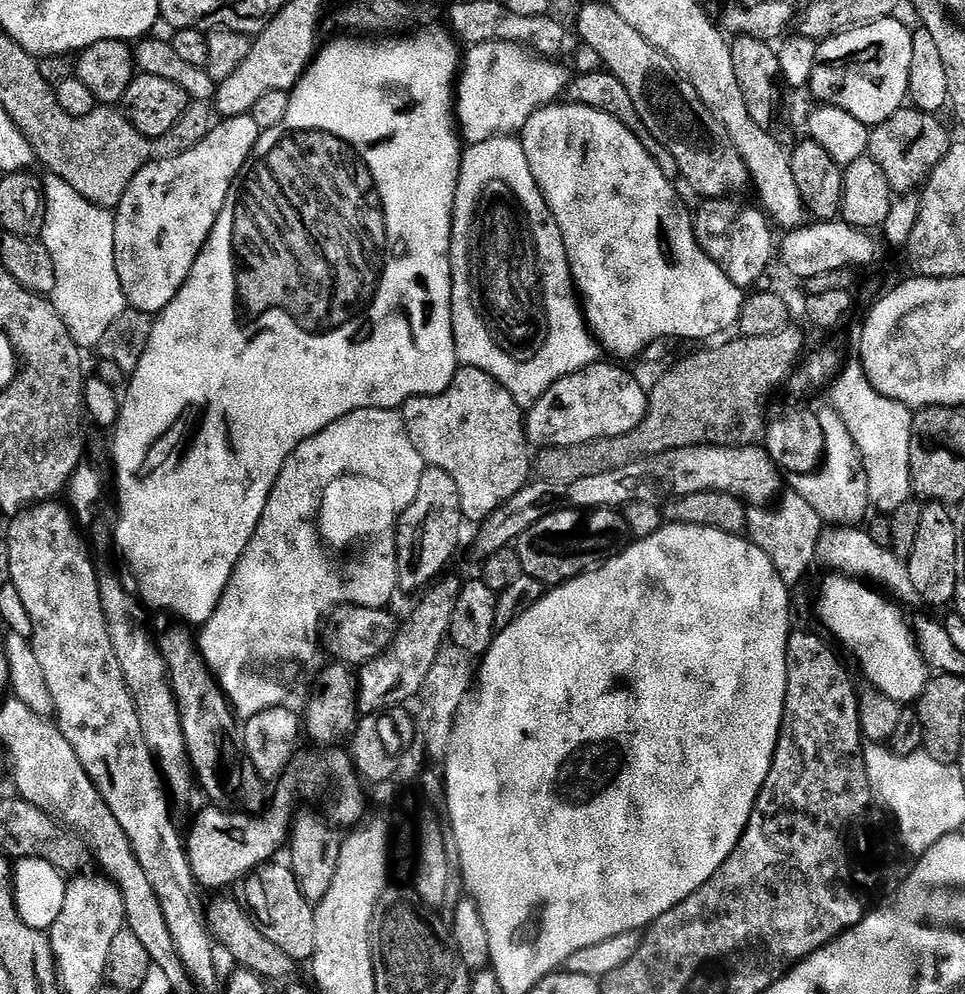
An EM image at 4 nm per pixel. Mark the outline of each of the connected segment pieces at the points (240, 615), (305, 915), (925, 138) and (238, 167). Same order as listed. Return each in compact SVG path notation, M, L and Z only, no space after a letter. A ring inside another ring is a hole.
M363 408L354 410L338 422L326 426L314 438L302 442L290 458L282 466L282 474L274 482L274 486L268 495L266 510L254 530L254 538L250 538L250 546L242 554L242 558L234 566L234 574L226 586L226 590L220 595L218 606L214 614L202 625L198 632L198 651L200 657L208 665L209 671L215 676L217 684L224 692L229 704L234 709L235 715L240 718L257 716L260 712L267 711L268 708L279 708L285 703L288 696L288 688L276 676L268 676L267 668L280 668L283 664L312 664L316 660L316 655L322 652L322 640L320 644L320 623L324 620L324 615L333 608L339 610L345 606L353 608L383 608L389 607L392 595L397 595L396 587L396 565L390 562L394 556L394 544L390 539L390 533L400 522L400 515L407 510L410 502L414 502L414 494L418 494L418 482L422 482L422 474L425 470L425 462L414 450L414 442L410 442L408 431L404 425L403 415L399 411L391 408ZM347 548L360 548L364 551L364 560L352 560L349 564L343 564L336 560L340 552Z
M269 862L254 872L249 872L243 881L244 896L242 903L248 915L278 950L290 954L297 962L311 961L316 952L316 909L313 901L302 894L298 878L287 863Z
M905 106L869 131L867 155L882 168L882 174L886 174L886 182L890 182L893 193L916 192L948 152L948 132L936 120L939 119L933 113L919 112L914 107Z
M250 114L221 119L220 125L210 130L210 134L206 134L206 138L202 138L202 142L192 150L187 150L178 158L148 164L134 178L134 182L130 182L122 202L114 209L114 250L124 296L135 311L159 314L180 293L222 214L224 203L247 169L252 151L260 141L261 131Z

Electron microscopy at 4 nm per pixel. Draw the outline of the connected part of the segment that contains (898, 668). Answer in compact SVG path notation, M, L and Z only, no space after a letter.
M848 574L829 576L832 577L821 586L820 601L816 604L816 612L824 623L823 631L837 645L845 644L856 655L856 660L868 679L865 681L886 698L901 706L911 705L908 704L911 700L919 701L928 687L930 669L924 663L924 655L916 644L913 629L909 621L908 624L904 621L899 606L891 604L896 602L869 586L863 579Z

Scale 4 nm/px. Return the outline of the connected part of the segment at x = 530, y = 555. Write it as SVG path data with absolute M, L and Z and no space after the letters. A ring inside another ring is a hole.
M613 509L561 510L542 518L542 522L534 522L534 526L516 541L514 551L522 562L524 575L546 586L559 586L576 576L591 573L611 560L621 551L624 536L625 523Z

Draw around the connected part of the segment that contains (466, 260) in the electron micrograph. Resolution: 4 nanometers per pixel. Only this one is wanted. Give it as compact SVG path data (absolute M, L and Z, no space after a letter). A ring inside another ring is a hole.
M495 136L490 138L492 144L478 142L468 144L462 154L467 156L468 164L460 164L458 186L454 194L452 208L452 241L450 242L450 266L452 267L452 329L454 330L454 350L456 359L463 367L477 368L490 374L521 406L531 406L554 386L562 377L580 372L597 363L602 356L602 348L584 315L582 301L572 283L572 267L568 261L566 242L562 238L562 230L541 194L538 182L530 170L530 162L526 158L526 150L519 139L510 136ZM492 177L503 177L512 186L509 190L518 192L531 211L532 221L535 221L536 237L539 239L544 279L540 281L544 293L544 311L548 313L548 337L542 350L530 362L519 364L506 354L506 350L498 343L497 337L485 326L484 320L478 314L476 302L472 298L470 287L470 236L468 231L477 219L476 206L485 190L481 187L484 181Z

